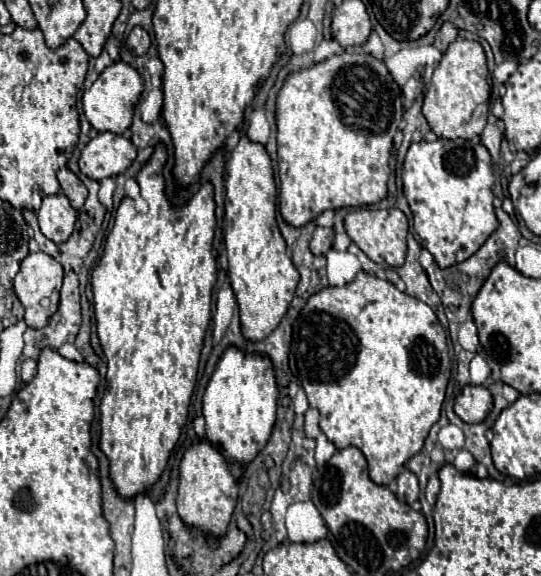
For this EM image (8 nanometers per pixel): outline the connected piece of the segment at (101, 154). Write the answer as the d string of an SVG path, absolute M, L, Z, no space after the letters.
M101 132L81 150L79 168L91 180L115 178L123 174L135 158L137 148L131 140L111 132Z

